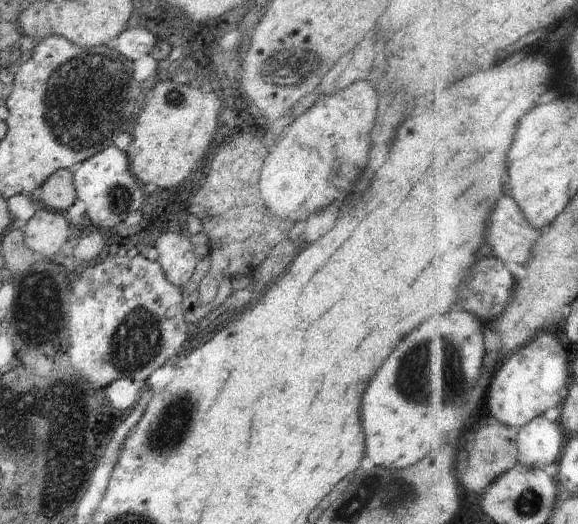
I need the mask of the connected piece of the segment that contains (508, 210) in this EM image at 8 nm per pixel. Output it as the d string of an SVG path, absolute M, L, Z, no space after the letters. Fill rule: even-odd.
M504 195L502 199L498 199L498 207L494 207L494 211L490 213L490 223L488 223L488 231L486 231L486 239L498 259L502 259L504 263L522 263L524 265L528 263L529 266L534 261L535 250L543 235L542 230L534 227L534 223L530 223L526 211L520 209L520 205L516 203L516 199L512 195L508 195L508 197Z

